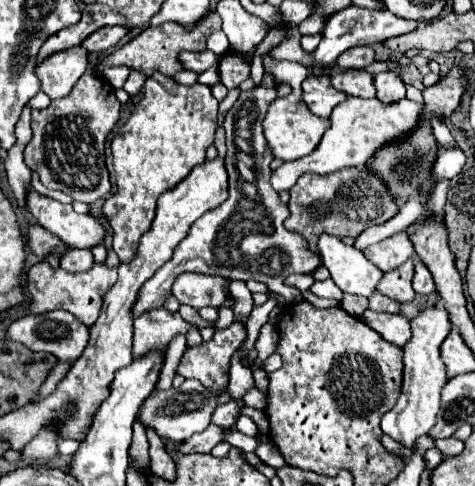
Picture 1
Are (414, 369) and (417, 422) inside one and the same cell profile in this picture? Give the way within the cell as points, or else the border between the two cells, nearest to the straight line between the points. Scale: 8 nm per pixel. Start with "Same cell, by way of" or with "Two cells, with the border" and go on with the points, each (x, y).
Same cell, by way of (415, 398)

